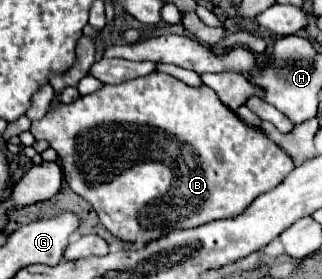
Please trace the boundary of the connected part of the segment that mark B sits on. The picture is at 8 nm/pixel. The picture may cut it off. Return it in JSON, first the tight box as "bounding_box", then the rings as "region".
{"bounding_box":[30,73,294,243],"region":[[[150,73],[146,77],[138,77],[138,79],[120,83],[120,85],[102,85],[98,91],[94,91],[86,97],[78,97],[76,101],[72,101],[68,105],[58,105],[56,109],[50,109],[42,119],[32,121],[30,133],[36,139],[46,139],[50,143],[50,147],[58,153],[58,159],[60,159],[68,187],[76,195],[88,199],[94,205],[104,227],[114,237],[118,237],[122,241],[130,241],[130,243],[136,243],[136,241],[148,243],[150,239],[156,239],[158,235],[166,235],[172,229],[198,227],[198,225],[208,223],[208,221],[240,215],[258,195],[274,189],[294,169],[292,159],[274,141],[270,141],[264,135],[264,131],[254,129],[254,127],[246,127],[238,119],[238,115],[232,109],[228,109],[210,87],[204,87],[204,85],[202,87],[190,87],[184,81],[180,81],[172,75],[166,75],[166,73]]]}

